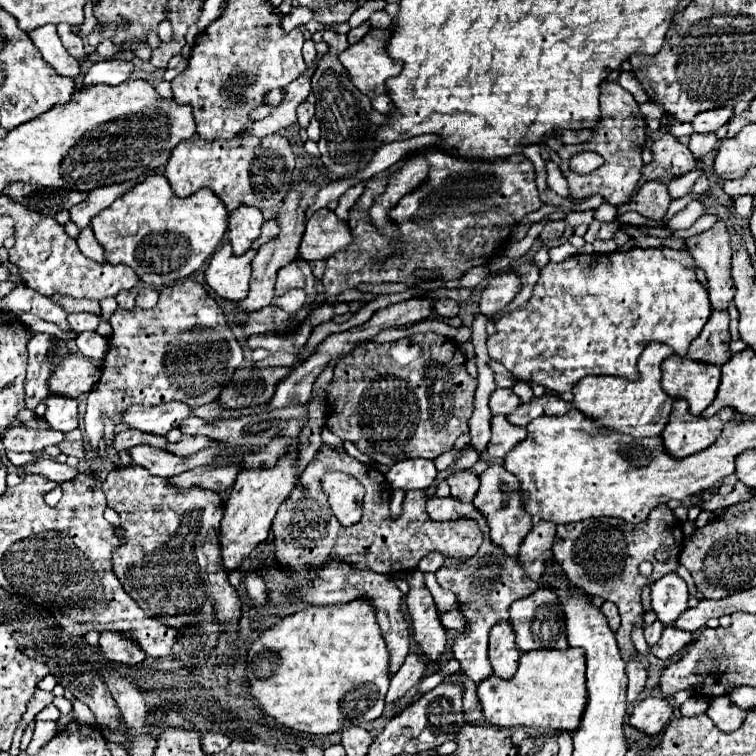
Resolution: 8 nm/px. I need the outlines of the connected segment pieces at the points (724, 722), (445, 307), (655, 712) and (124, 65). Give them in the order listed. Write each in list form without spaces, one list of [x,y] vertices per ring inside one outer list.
[[[722,695],[722,697],[716,697],[710,701],[706,715],[714,721],[714,725],[720,731],[730,733],[730,731],[736,731],[740,727],[740,723],[746,717],[746,711],[740,709],[738,705],[734,705],[728,695]]]
[[[440,297],[440,299],[434,299],[434,311],[442,317],[456,317],[458,315],[458,303],[448,299],[448,297]]]
[[[646,697],[634,705],[630,713],[630,725],[640,729],[642,733],[656,735],[660,733],[674,715],[674,707],[666,697]]]
[[[104,59],[104,61],[94,63],[88,69],[88,73],[84,75],[82,83],[86,87],[100,85],[100,83],[104,83],[104,85],[118,85],[118,83],[122,83],[122,81],[126,81],[130,77],[132,69],[134,69],[134,65],[130,61],[126,61],[126,59],[120,59],[120,61]]]

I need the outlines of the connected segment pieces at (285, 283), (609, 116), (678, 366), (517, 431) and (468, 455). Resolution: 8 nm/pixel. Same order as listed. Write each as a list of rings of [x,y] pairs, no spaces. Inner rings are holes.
[[[296,259],[292,261],[290,265],[286,265],[280,273],[278,273],[278,281],[276,281],[276,289],[274,289],[274,295],[282,295],[286,293],[288,289],[292,287],[306,287],[306,281],[308,283],[314,283],[314,275],[310,271],[310,265],[302,259]]]
[[[604,81],[600,85],[600,119],[596,123],[596,129],[592,129],[592,139],[586,143],[578,143],[578,145],[564,145],[558,155],[562,159],[560,163],[560,171],[568,181],[568,189],[570,189],[570,197],[572,199],[586,199],[592,195],[602,195],[608,203],[612,205],[620,205],[630,201],[638,179],[640,179],[640,171],[642,171],[642,147],[646,143],[646,119],[638,109],[636,99],[632,97],[632,93],[628,93],[626,89],[620,87],[620,83],[616,81]],[[582,149],[590,149],[596,151],[604,157],[604,165],[598,167],[594,173],[590,175],[574,175],[568,169],[568,159]]]
[[[668,357],[662,363],[662,387],[670,397],[682,397],[690,405],[690,413],[700,415],[716,397],[720,385],[720,367],[712,363],[702,363],[702,361],[692,361],[688,357]]]
[[[496,415],[492,417],[490,423],[492,423],[492,437],[486,447],[486,453],[494,459],[504,459],[526,437],[526,429],[508,423],[506,415]]]
[[[474,447],[464,449],[464,451],[462,451],[462,455],[460,455],[460,457],[458,457],[458,461],[456,461],[456,469],[472,467],[472,465],[474,465],[478,459],[480,459],[480,453],[478,453]]]

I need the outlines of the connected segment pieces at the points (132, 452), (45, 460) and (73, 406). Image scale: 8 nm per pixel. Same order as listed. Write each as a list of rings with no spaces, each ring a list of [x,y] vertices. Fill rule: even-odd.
[[[216,443],[216,445],[212,445],[212,449],[206,449],[204,453],[196,453],[190,457],[178,457],[170,451],[152,449],[150,445],[134,445],[132,449],[128,449],[128,455],[132,457],[132,461],[136,465],[144,467],[150,475],[170,479],[170,477],[176,477],[188,469],[218,461],[228,453],[224,453],[224,447],[220,443]]]
[[[40,455],[36,461],[26,463],[26,465],[20,465],[20,467],[10,465],[10,467],[7,468],[7,473],[9,473],[8,471],[17,471],[18,469],[22,469],[22,471],[28,473],[28,475],[48,477],[48,479],[52,479],[52,481],[56,481],[56,483],[74,479],[76,473],[78,473],[76,467],[68,467],[66,463],[58,463],[58,461],[54,461],[54,459],[50,459],[50,457],[44,457],[44,455]]]
[[[48,395],[44,399],[48,405],[44,419],[50,423],[52,429],[68,433],[78,427],[78,399],[76,397],[64,397],[64,395]]]

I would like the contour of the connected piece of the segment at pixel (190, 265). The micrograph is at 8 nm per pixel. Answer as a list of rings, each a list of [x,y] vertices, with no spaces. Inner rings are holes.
[[[148,175],[92,217],[90,227],[98,243],[106,249],[108,263],[130,265],[140,281],[164,287],[194,273],[218,249],[228,227],[228,211],[208,187],[190,197],[176,197],[166,177]],[[170,235],[178,235],[178,241],[172,245],[168,245]]]

